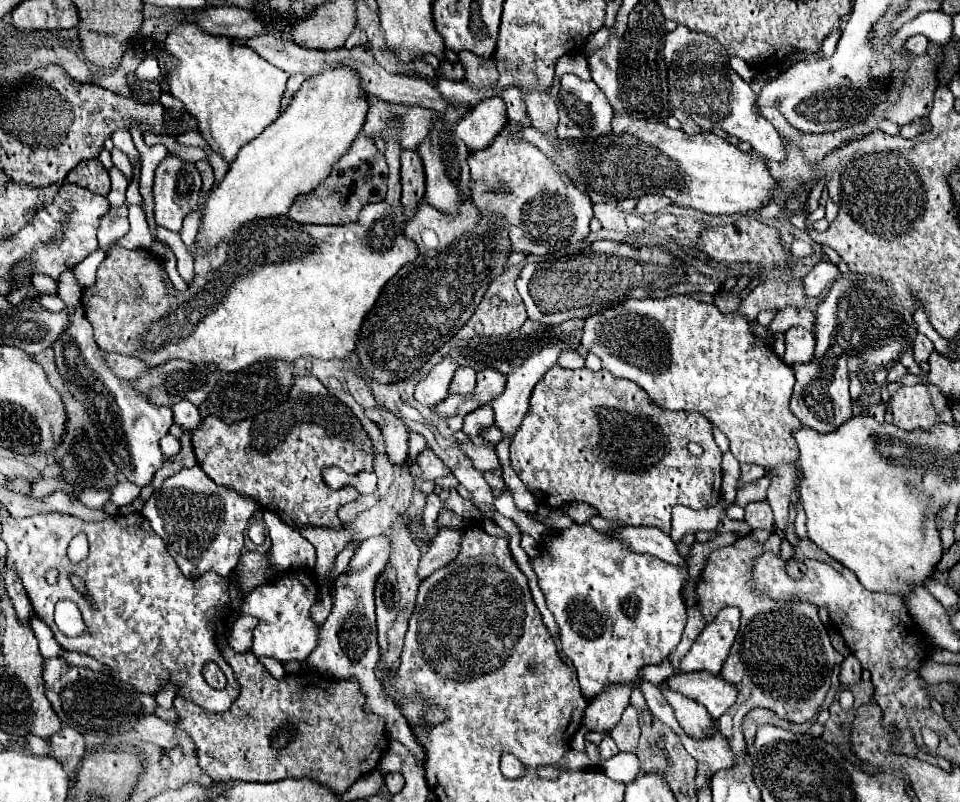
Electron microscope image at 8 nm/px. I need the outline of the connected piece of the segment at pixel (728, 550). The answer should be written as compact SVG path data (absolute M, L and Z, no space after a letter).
M776 532L770 534L764 544L748 534L730 546L714 550L696 588L698 606L702 608L706 622L712 622L726 606L738 606L742 612L740 636L736 638L730 656L720 672L720 676L726 678L726 682L734 684L738 690L734 706L718 720L718 730L734 754L734 764L728 770L742 764L746 758L746 742L740 728L746 712L760 706L796 724L812 720L818 714L818 708L822 706L830 688L832 668L844 660L844 656L838 654L830 644L828 630L820 622L818 608L814 604L772 600L752 586L750 572L754 560L766 550L780 552L780 536Z

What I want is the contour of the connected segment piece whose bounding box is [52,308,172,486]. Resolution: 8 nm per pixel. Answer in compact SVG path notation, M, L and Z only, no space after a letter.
M82 308L74 310L70 328L54 342L52 348L56 352L60 376L66 384L70 384L70 388L66 390L80 404L84 404L94 428L98 430L98 438L106 446L112 462L136 486L150 484L156 470L162 468L164 454L160 450L160 438L166 436L168 428L172 426L172 410L152 404L142 392L134 390L130 382L116 378L114 372L106 368L108 364L102 356L102 350L92 338L92 328Z

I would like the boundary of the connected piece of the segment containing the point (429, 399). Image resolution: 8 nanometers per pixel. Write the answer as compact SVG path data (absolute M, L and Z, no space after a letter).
M442 360L436 364L418 384L414 390L414 398L422 406L436 406L448 396L448 386L450 386L450 376L454 376L454 370L458 364L452 364L452 360Z

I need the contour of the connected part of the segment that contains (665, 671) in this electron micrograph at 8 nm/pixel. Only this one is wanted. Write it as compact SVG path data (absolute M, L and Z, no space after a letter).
M670 658L662 660L662 664L654 664L654 666L644 668L644 680L652 682L652 684L662 684L672 674L674 674L674 666L672 666Z

